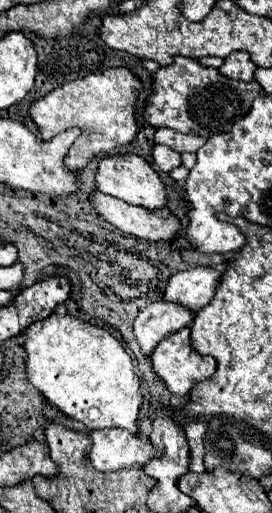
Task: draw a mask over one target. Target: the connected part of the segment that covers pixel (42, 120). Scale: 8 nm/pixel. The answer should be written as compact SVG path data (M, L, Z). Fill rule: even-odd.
M110 68L106 72L90 74L86 78L78 78L74 82L68 82L60 88L54 88L40 100L36 100L28 114L32 122L38 126L42 140L48 142L52 136L68 130L68 128L80 128L80 136L74 142L76 156L72 162L64 162L68 170L82 170L94 156L106 156L114 148L124 146L134 140L138 126L134 120L134 108L136 108L136 96L142 88L140 80L128 70L128 68Z

